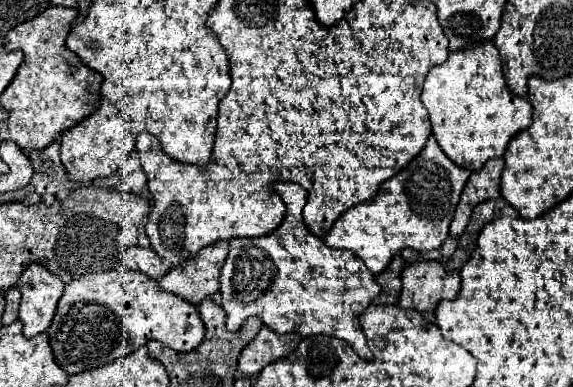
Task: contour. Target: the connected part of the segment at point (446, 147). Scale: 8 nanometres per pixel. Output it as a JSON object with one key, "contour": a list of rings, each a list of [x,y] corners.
{"contour":[[[491,40],[471,50],[451,52],[447,62],[427,74],[421,100],[429,110],[437,144],[449,160],[467,170],[479,170],[487,160],[501,158],[511,138],[531,126],[531,104],[507,90],[503,62]]]}

